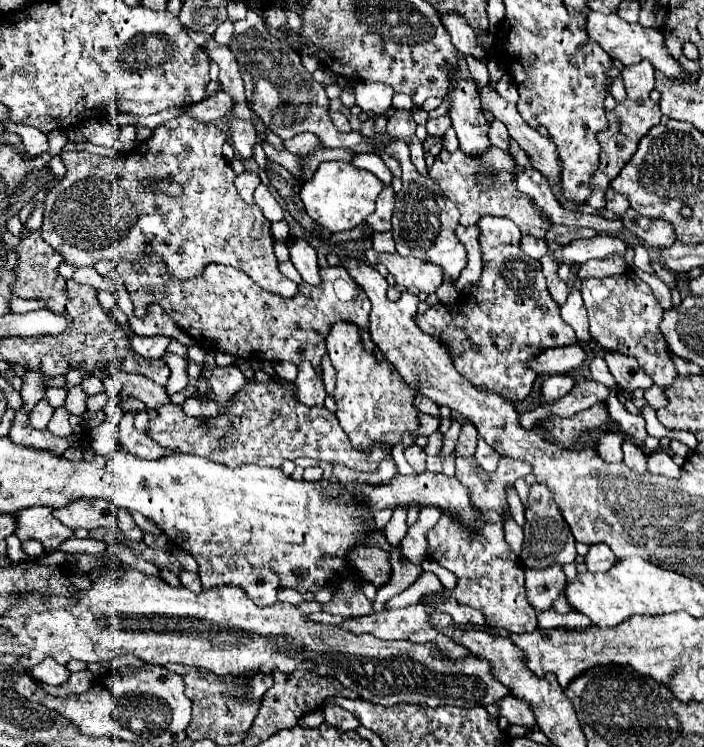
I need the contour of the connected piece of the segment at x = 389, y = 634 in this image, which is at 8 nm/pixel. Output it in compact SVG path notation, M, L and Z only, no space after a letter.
M411 604L407 608L401 608L401 610L385 610L385 612L379 612L379 614L369 614L369 616L359 616L359 618L349 618L349 620L343 620L339 626L351 630L353 634L371 634L375 638L385 638L385 640L409 640L409 642L433 642L439 646L439 652L443 656L449 656L449 658L461 658L461 656L469 656L471 652L457 644L455 640L451 640L449 636L443 634L443 628L459 628L451 618L449 614L443 614L443 612L433 612L429 608L425 608L425 604Z

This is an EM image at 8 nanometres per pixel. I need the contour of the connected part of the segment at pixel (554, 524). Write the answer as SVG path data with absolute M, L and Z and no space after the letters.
M533 484L529 486L529 498L525 506L525 524L523 524L523 546L519 560L523 568L531 570L543 570L553 564L569 564L575 560L575 538L569 532L569 524L565 524L563 516L557 512L557 504L553 504L553 496L549 496L549 490L545 484Z

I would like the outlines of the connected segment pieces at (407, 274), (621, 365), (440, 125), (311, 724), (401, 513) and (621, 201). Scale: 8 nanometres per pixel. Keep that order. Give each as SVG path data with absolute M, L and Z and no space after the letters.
M397 252L378 254L378 264L387 266L389 274L395 278L399 286L417 288L423 294L433 294L443 282L441 268L437 268L435 264L417 258L403 258Z
M605 352L603 354L609 372L613 374L617 388L621 392L633 392L637 388L647 390L653 386L653 380L641 370L641 366L637 364L637 360L625 356L625 354L617 354L617 352Z
M443 114L443 116L437 116L437 118L429 118L425 126L427 126L427 132L429 132L429 134L433 134L433 136L443 136L445 130L451 126L451 120L449 120L447 114Z
M317 709L301 718L298 724L306 728L317 728L324 722L323 710Z
M397 507L386 526L384 534L392 547L397 546L406 534L406 518L407 510L405 510L405 508Z
M609 188L609 190L605 192L605 200L607 200L607 206L605 206L605 208L607 208L609 212L617 214L617 216L625 216L625 212L631 208L627 196L615 192L613 188Z

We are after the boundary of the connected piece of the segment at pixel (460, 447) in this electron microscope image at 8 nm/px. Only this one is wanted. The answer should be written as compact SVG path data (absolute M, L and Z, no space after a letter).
M469 421L462 425L456 447L452 453L454 459L458 457L471 457L475 455L477 446L477 430Z

